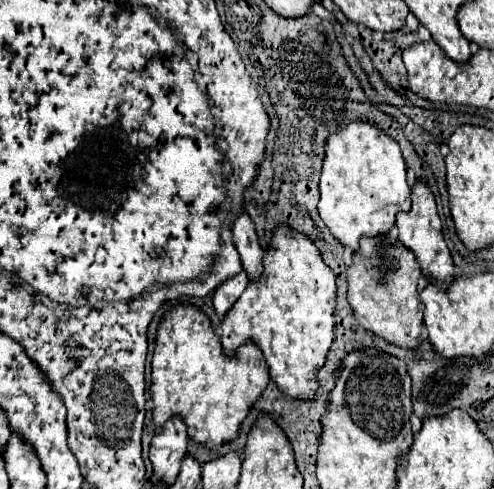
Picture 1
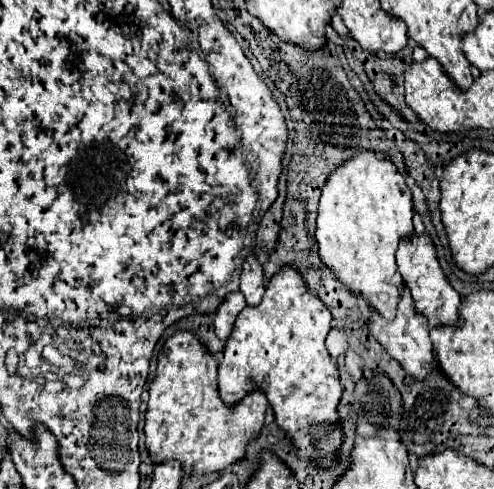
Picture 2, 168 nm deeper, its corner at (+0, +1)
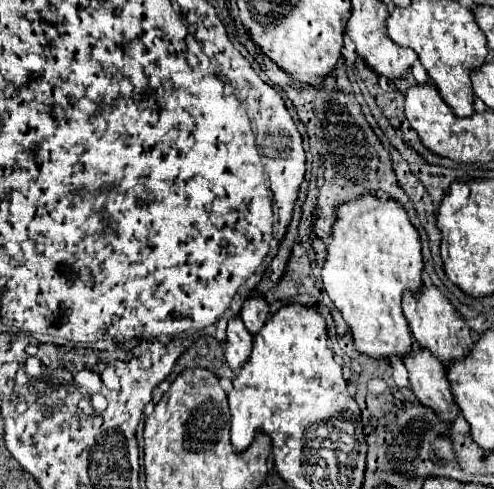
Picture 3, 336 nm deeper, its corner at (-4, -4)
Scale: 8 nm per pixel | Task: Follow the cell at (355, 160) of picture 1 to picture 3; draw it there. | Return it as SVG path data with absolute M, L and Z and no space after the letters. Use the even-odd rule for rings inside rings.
M360 194L360 198L344 202L336 208L336 220L332 224L332 236L328 244L328 256L322 268L324 290L342 312L356 340L356 350L374 358L390 358L392 354L404 356L412 350L408 322L402 314L402 292L418 290L422 284L422 254L420 236L414 228L404 206L394 198L378 198L376 194Z

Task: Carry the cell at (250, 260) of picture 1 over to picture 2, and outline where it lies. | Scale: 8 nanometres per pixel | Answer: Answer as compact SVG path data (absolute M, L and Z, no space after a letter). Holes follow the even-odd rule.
M250 253L244 259L242 277L240 277L240 291L244 293L248 305L258 305L262 301L262 295L264 295L264 275L262 275L262 267L256 261L254 253Z

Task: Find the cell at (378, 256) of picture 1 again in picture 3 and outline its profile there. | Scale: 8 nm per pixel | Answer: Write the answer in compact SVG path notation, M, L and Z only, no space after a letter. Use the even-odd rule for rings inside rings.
M414 346L402 360L410 372L410 388L416 398L422 404L432 406L446 422L454 420L458 406L450 394L450 384L446 380L444 364L440 358L422 346Z

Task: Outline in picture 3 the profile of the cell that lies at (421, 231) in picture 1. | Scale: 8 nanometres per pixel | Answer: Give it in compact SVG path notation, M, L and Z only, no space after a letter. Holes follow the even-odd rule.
M420 286L414 292L406 290L402 296L402 308L410 330L414 332L416 342L428 348L432 354L436 354L442 360L442 364L448 364L448 360L460 358L462 354L468 354L468 350L472 348L474 342L468 324L436 286Z

